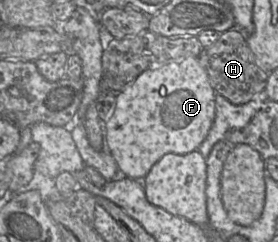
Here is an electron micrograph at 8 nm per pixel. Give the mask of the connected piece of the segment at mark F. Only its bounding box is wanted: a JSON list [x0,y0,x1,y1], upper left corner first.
[105,56,215,178]

